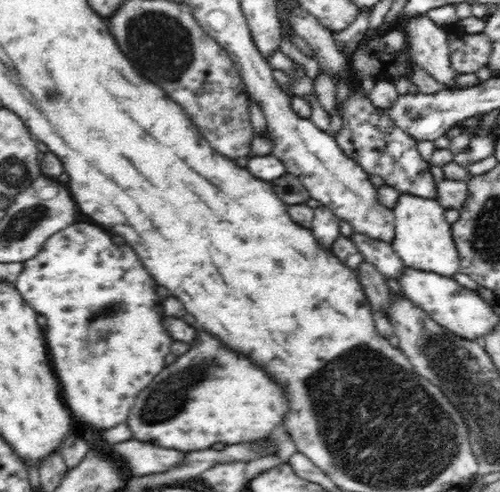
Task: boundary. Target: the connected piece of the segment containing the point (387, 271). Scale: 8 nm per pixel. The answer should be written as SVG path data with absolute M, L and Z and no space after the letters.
M353 231L351 240L358 247L358 252L364 255L364 260L376 267L376 270L387 279L400 279L406 269L398 254L393 251L390 243L372 239L363 233Z

